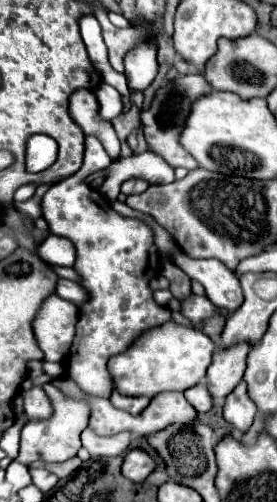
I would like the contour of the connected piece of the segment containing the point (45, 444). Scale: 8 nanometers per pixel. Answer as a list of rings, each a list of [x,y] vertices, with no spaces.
[[[52,383],[42,385],[42,389],[50,395],[52,405],[54,405],[54,415],[46,421],[32,421],[26,423],[22,427],[20,433],[20,455],[18,461],[24,465],[30,465],[34,461],[38,461],[38,457],[42,461],[66,461],[70,457],[74,457],[78,453],[78,449],[82,447],[80,443],[80,433],[88,427],[88,417],[90,417],[90,409],[84,401],[74,401],[68,399],[66,395],[62,395]]]

